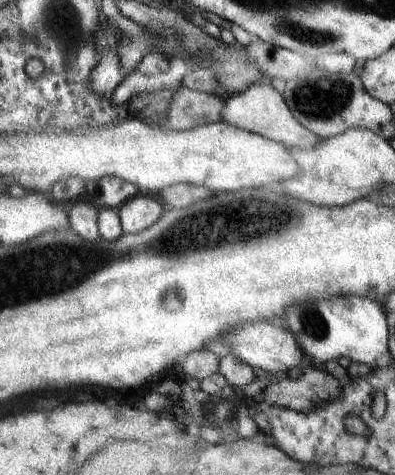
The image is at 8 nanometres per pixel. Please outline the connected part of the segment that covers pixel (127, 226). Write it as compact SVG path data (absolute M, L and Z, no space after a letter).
M132 197L116 208L123 234L134 234L151 227L162 216L165 206L151 197Z

